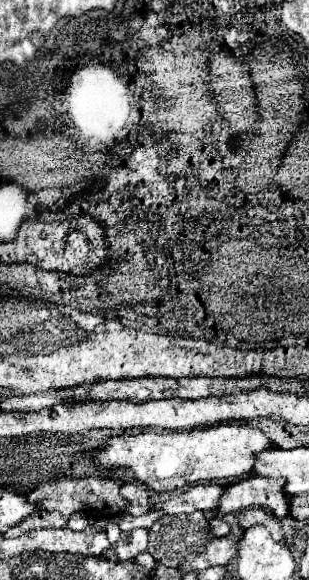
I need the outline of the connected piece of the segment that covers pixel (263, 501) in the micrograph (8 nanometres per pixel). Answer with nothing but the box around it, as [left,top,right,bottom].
[215,476,289,516]

